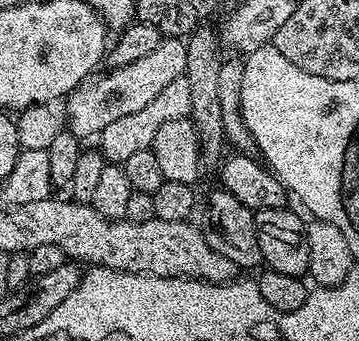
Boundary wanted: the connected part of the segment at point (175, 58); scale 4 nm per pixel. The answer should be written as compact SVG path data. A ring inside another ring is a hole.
M167 37L149 55L143 55L141 59L135 59L124 67L110 69L103 77L95 76L89 83L79 85L64 101L64 121L69 132L80 139L97 138L104 131L104 127L108 127L108 123L116 123L116 119L133 115L148 107L148 103L152 103L152 99L156 99L156 95L160 95L160 91L164 91L164 87L168 87L172 79L184 76L187 63L185 40Z

